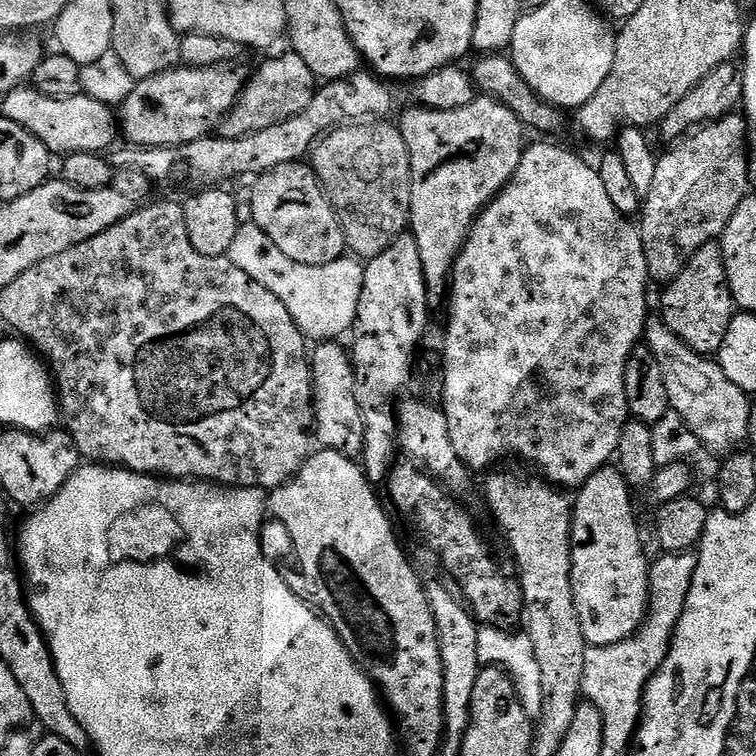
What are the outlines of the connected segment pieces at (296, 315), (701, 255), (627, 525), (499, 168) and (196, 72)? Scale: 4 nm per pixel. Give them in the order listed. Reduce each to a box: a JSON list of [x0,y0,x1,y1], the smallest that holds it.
[[227,222,364,341],[660,243,734,353],[572,466,650,646],[398,95,526,306],[118,63,246,148]]

